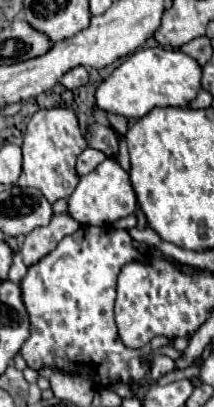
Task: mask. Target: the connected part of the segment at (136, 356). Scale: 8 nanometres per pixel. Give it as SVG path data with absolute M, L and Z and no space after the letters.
M81 226L75 234L65 236L51 254L41 258L37 264L29 266L27 274L21 278L21 298L31 322L31 336L23 344L21 356L25 358L29 368L59 368L59 372L63 374L87 374L95 388L107 388L115 382L121 382L125 386L129 386L131 382L143 386L147 382L151 368L149 354L163 346L171 346L173 338L157 336L149 342L149 346L131 350L125 348L121 338L117 336L117 326L113 318L115 286L121 268L129 262L145 264L147 258L133 248L127 230L113 226Z

